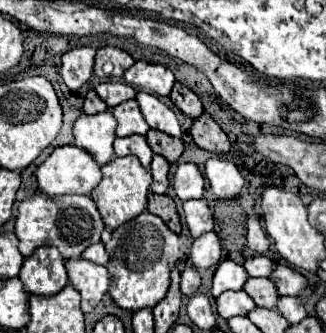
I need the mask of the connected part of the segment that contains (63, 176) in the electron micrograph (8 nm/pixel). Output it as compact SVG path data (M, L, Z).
M76 145L56 147L38 167L38 189L46 195L82 193L90 195L100 183L102 173L94 157Z

